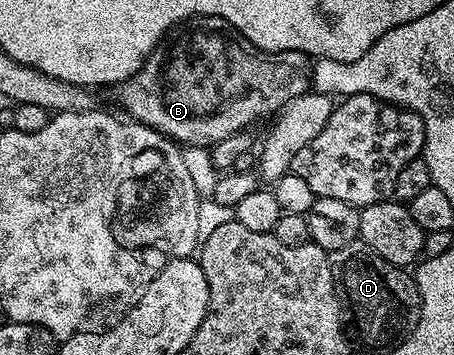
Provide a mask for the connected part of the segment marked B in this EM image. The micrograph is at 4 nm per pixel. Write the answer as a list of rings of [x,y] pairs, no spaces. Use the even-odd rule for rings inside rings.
[[[194,16],[171,29],[146,58],[144,65],[129,80],[124,80],[118,85],[115,89],[116,100],[124,107],[123,115],[131,118],[135,123],[145,124],[147,128],[160,132],[163,136],[168,137],[170,140],[175,140],[181,146],[208,148],[211,145],[222,142],[222,138],[230,138],[239,132],[249,131],[253,127],[251,124],[256,124],[259,120],[266,119],[265,121],[267,121],[269,118],[275,117],[280,109],[286,106],[286,102],[290,102],[290,98],[298,98],[304,92],[309,91],[312,83],[312,66],[313,61],[305,52],[264,52],[258,46],[254,46],[234,26],[230,26],[230,22],[226,22],[217,16]]]

